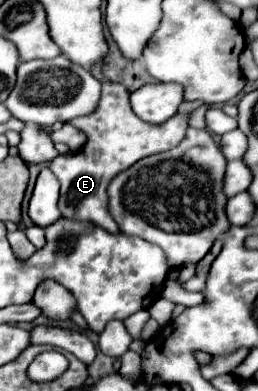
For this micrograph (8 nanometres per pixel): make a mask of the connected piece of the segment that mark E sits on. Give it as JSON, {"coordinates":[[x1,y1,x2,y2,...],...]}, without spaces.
{"coordinates":[[96,63,90,67,90,73,102,83,102,99,98,109,92,115,70,119,70,123,86,133,86,143,80,151,72,155,58,155,50,161,50,171,60,181,60,201,58,209,62,217,66,219,84,219,90,223,96,223,98,227,104,227,110,233,118,233,116,221,112,219,108,211,108,183,112,181,112,175,118,175,118,171,126,171,132,167,132,163,154,155,168,151,176,147,188,129,188,119,182,115,174,115,168,119,162,127,144,123,132,109,130,109,130,93,122,83,114,83,104,79,102,65]]}

